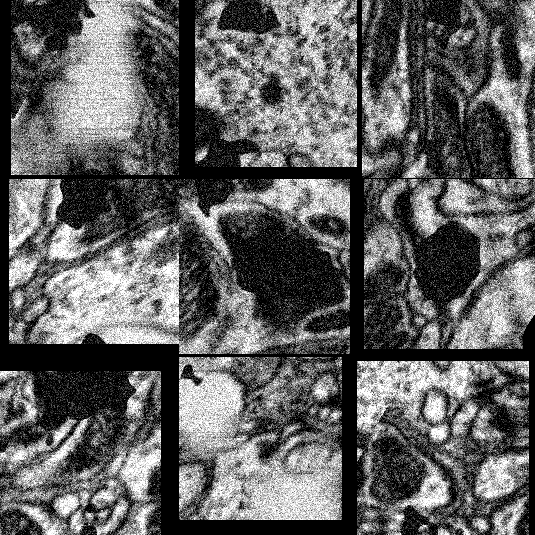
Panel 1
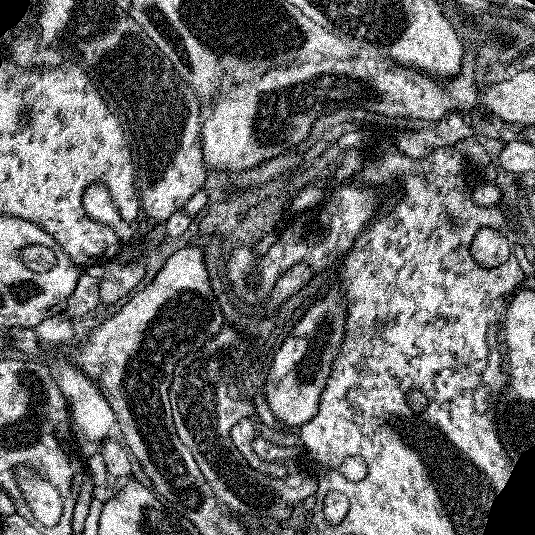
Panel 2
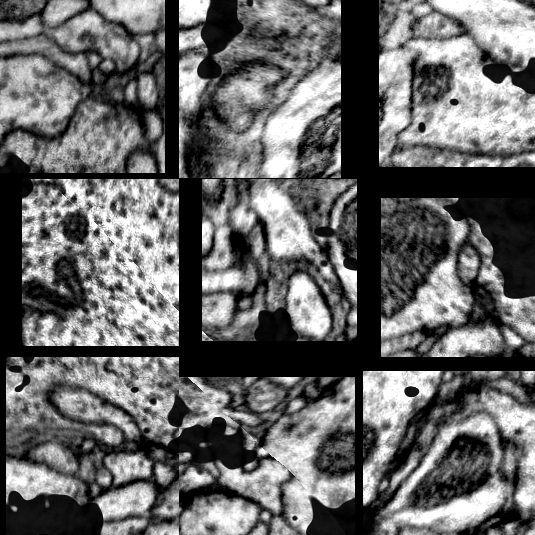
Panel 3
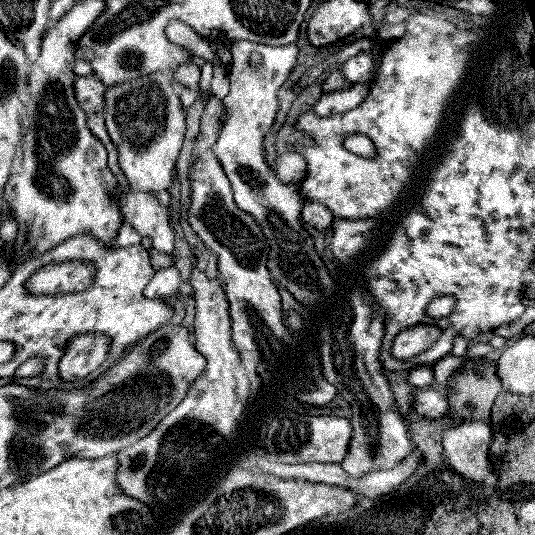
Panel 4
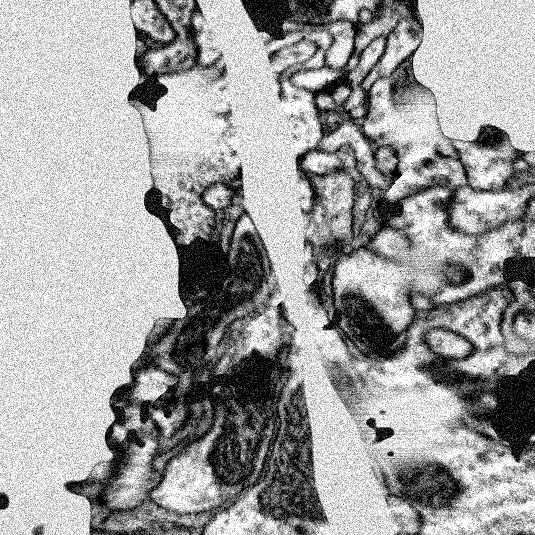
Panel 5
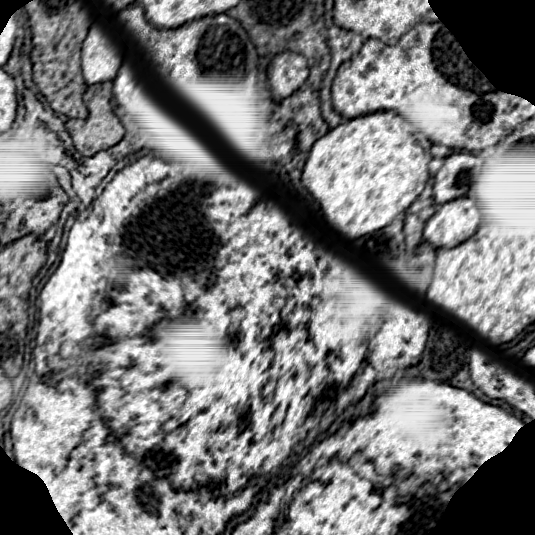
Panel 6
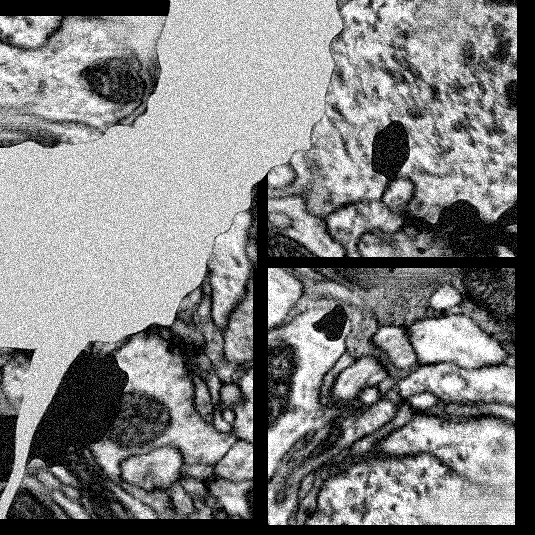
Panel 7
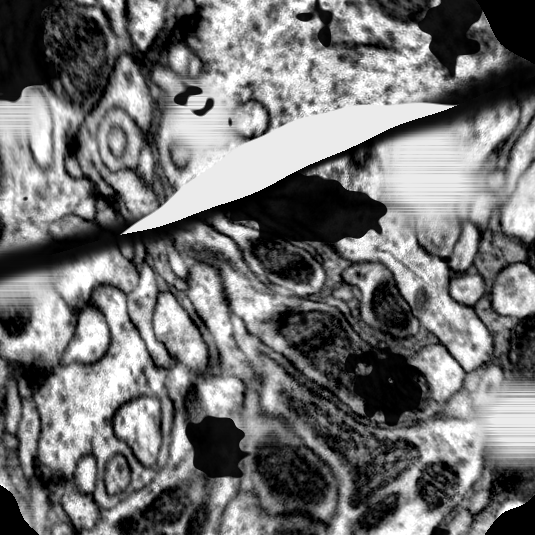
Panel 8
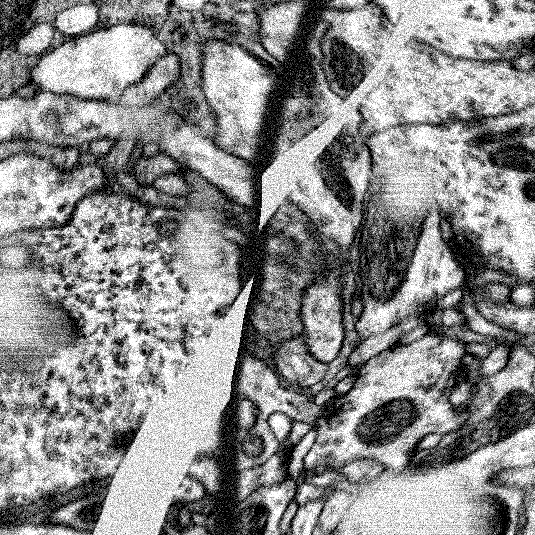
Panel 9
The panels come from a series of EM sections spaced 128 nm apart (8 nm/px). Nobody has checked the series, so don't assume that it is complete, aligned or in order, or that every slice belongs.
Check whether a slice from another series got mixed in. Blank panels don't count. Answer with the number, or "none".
6

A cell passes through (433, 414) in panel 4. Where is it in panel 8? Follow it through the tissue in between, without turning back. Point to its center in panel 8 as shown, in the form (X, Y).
(466, 289)

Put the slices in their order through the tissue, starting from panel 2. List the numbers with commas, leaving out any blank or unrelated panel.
2, 1, 4, 8, 5, 7, 9, 3

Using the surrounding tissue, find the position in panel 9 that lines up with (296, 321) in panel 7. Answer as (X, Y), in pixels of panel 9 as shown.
(254, 48)

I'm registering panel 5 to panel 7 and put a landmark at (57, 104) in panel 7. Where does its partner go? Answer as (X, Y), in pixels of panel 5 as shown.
(468, 455)

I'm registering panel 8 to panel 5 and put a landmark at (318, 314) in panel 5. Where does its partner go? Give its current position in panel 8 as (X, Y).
(225, 318)

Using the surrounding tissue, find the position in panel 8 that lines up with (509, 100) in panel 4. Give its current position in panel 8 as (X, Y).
(409, 4)

